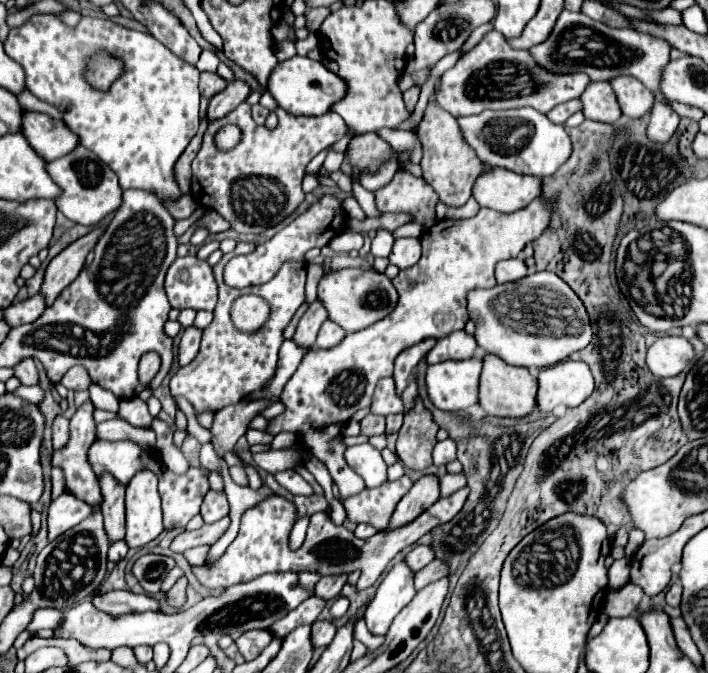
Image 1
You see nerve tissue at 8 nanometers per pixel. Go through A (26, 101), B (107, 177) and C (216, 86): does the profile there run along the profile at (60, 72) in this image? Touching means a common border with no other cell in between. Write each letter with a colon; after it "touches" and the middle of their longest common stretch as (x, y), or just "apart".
A: touches (45, 102)
B: touches (104, 163)
C: touches (198, 84)

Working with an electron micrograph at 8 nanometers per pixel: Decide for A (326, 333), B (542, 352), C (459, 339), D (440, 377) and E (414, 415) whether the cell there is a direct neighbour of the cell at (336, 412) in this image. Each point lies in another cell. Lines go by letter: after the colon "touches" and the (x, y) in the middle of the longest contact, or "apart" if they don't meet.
A: touches (333, 346)
B: touches (472, 290)
C: touches (450, 333)
D: apart
E: apart

